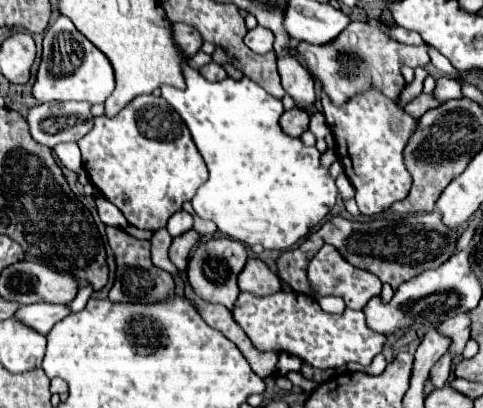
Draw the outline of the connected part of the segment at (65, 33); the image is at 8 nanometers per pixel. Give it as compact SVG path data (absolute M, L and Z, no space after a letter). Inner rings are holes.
M59 16L57 22L45 30L43 58L37 70L31 96L39 104L67 102L67 100L87 100L91 104L101 104L113 92L113 88L115 88L115 78L111 62L75 28L75 24L69 18Z

